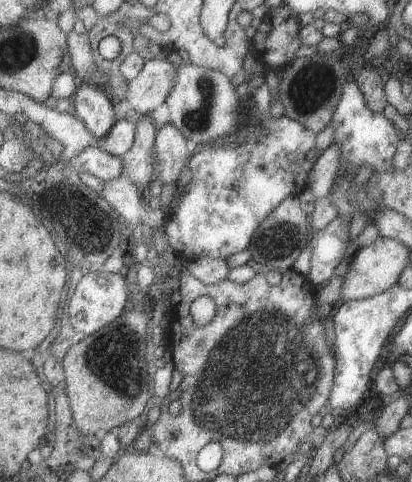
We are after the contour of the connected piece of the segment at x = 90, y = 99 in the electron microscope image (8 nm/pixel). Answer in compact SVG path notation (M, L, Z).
M78 81L73 94L71 112L82 120L90 133L100 137L106 135L116 119L107 95L94 84L84 81Z

